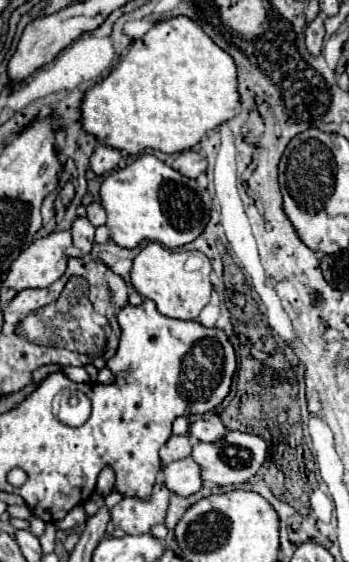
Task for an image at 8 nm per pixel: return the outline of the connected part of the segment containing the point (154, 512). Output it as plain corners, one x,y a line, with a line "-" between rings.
154,484
150,502
138,498
122,498
112,508
112,522
126,534
148,534
154,526
164,524
170,506
170,490
164,484

